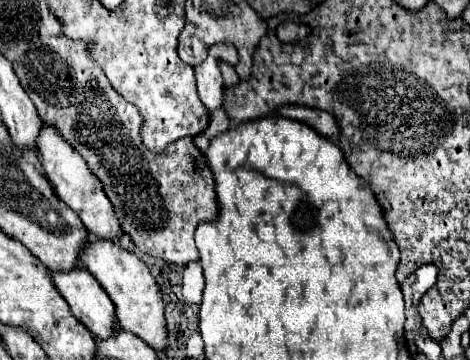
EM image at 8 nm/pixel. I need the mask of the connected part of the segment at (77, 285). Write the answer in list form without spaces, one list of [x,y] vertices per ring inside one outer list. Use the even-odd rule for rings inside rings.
[[[84,266],[74,268],[70,272],[54,272],[54,286],[58,288],[58,292],[68,302],[72,314],[94,334],[96,340],[106,340],[108,334],[116,332],[118,324],[116,324],[114,304],[112,304],[110,296],[104,292],[104,288],[100,288],[98,280]]]

